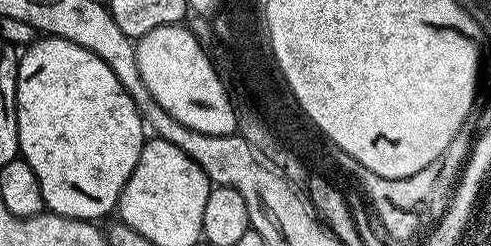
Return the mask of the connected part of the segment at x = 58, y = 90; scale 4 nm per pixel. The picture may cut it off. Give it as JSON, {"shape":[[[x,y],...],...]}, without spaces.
{"shape":[[[46,35],[35,40],[27,49],[30,50],[21,54],[18,63],[16,91],[21,160],[27,161],[32,171],[36,171],[36,179],[40,179],[40,191],[44,191],[49,212],[74,217],[77,221],[97,222],[97,217],[104,213],[115,212],[122,188],[128,183],[140,159],[144,144],[142,116],[117,75],[97,53],[86,46]]]}

